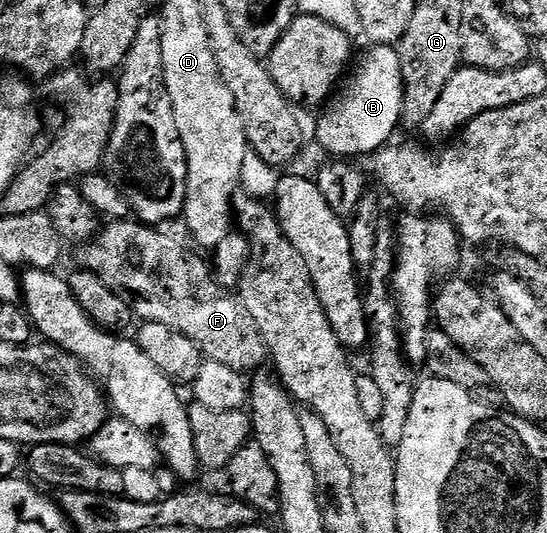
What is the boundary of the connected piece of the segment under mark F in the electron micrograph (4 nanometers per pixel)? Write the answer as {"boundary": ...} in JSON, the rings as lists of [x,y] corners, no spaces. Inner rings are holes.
{"boundary":[[[111,219],[100,228],[92,241],[86,242],[79,253],[78,264],[93,271],[109,287],[117,291],[125,303],[135,312],[136,318],[153,323],[165,323],[181,335],[193,339],[204,358],[221,363],[233,371],[244,375],[254,374],[268,364],[269,354],[261,331],[253,315],[245,308],[245,303],[232,290],[223,288],[215,279],[212,266],[203,257],[189,252],[188,246],[170,240],[158,233],[155,227],[140,223],[135,219]]]}

